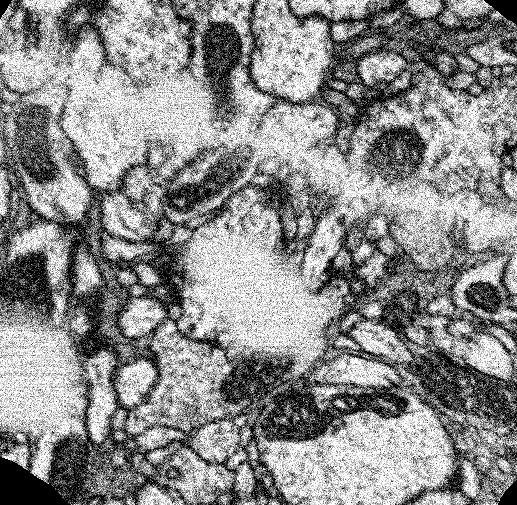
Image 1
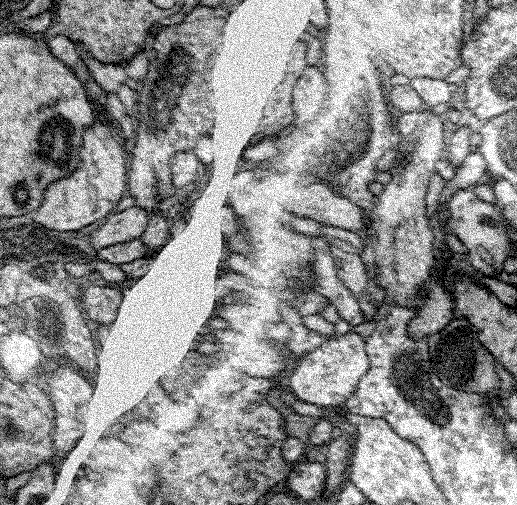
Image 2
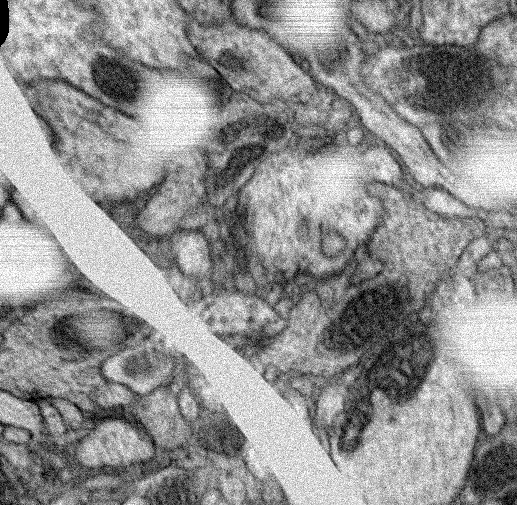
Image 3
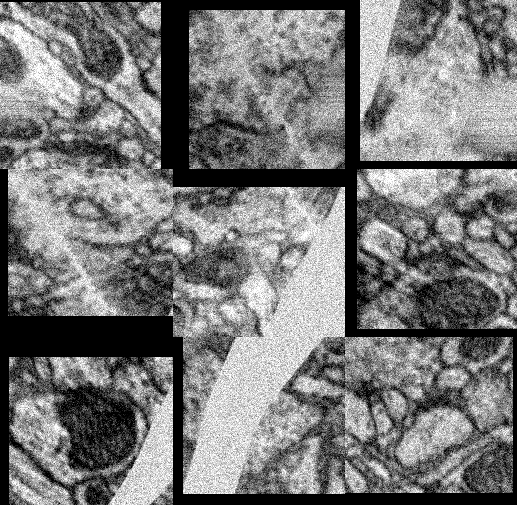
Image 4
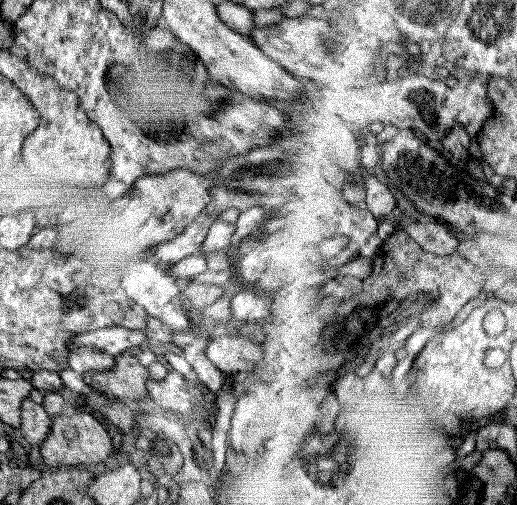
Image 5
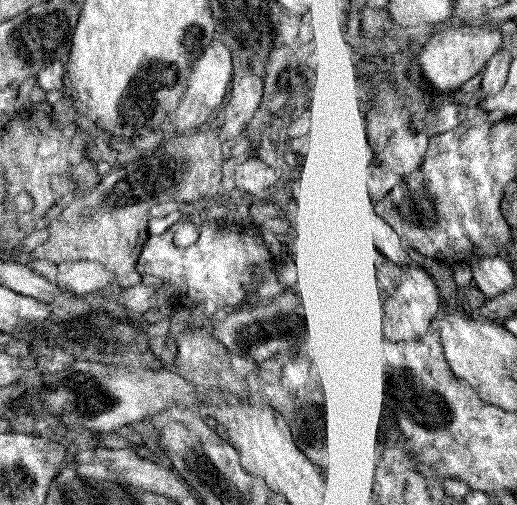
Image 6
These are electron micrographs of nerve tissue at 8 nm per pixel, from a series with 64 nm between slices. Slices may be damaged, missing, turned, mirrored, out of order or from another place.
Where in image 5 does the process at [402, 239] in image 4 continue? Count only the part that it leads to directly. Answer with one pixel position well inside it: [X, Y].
[13, 232]

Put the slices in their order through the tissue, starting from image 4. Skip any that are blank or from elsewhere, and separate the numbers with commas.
4, 3, 1, 6, 5, 2

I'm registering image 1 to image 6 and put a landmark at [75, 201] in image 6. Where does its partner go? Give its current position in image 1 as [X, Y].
[202, 426]

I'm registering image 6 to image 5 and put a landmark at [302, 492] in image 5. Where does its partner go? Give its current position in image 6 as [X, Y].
[173, 45]

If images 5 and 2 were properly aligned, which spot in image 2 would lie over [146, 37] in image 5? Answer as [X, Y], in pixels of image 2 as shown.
[479, 379]

